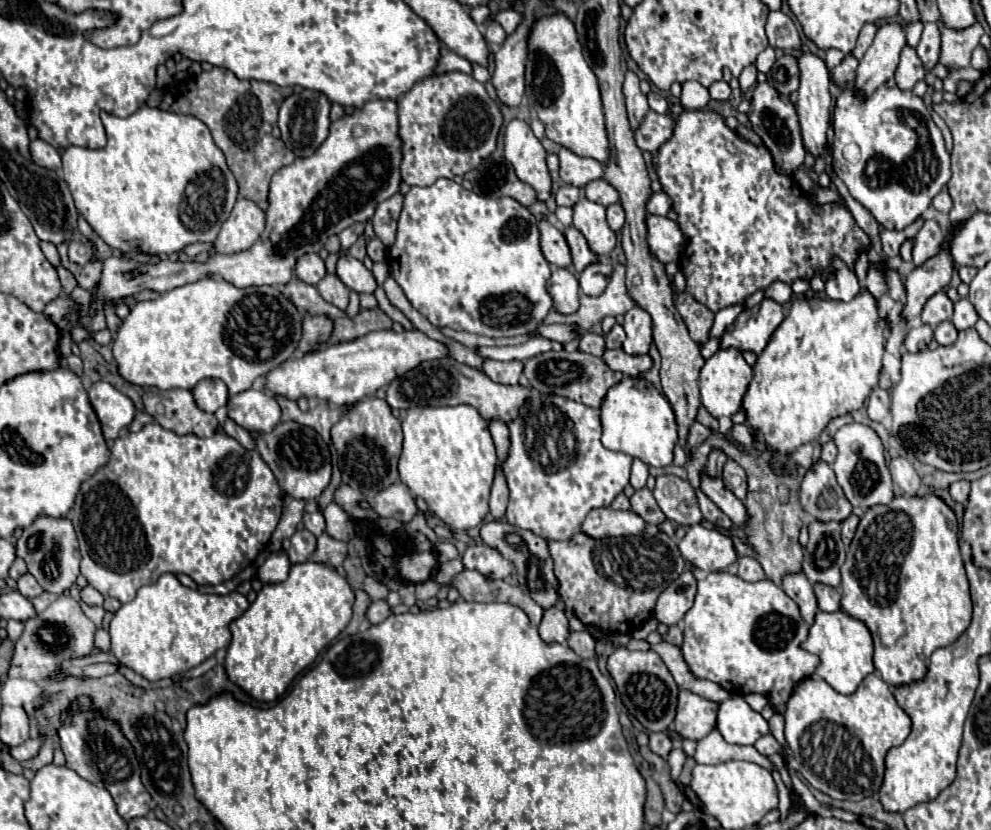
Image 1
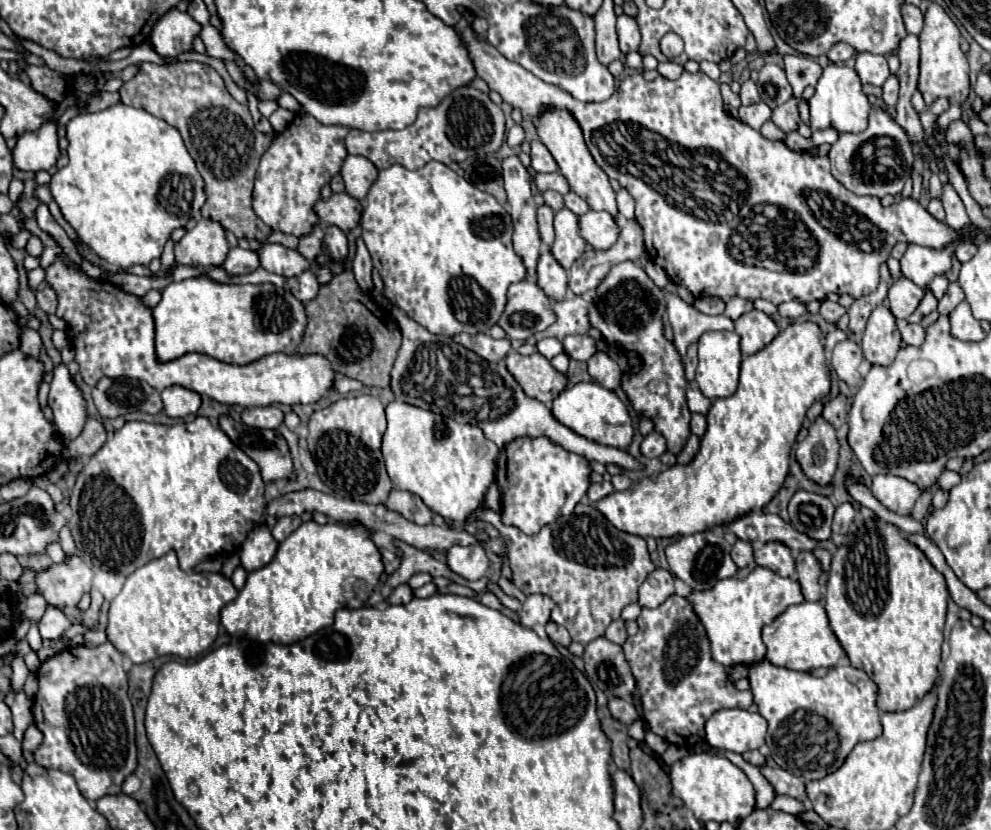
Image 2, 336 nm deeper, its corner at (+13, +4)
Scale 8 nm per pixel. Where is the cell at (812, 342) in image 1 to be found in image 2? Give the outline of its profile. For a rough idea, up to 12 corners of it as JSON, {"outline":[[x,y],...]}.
{"outline":[[792,322],[712,402],[700,452],[598,500],[618,530],[694,534],[762,510],[824,334]]}

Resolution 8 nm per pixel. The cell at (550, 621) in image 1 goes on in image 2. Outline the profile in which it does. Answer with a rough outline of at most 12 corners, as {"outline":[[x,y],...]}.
{"outline":[[548,596],[526,598],[520,622],[526,628],[546,624],[554,602]]}

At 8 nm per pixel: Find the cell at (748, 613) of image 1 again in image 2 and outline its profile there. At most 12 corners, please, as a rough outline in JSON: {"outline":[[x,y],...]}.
{"outline":[[756,566],[686,596],[716,662],[764,660],[762,628],[804,602]]}

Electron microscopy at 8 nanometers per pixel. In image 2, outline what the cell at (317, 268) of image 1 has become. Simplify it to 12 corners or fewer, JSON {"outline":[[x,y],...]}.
{"outline":[[236,246],[222,268],[228,274],[250,274],[260,268],[254,250]]}

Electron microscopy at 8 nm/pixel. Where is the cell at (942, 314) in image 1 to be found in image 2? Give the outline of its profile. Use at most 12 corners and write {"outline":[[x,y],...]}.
{"outline":[[908,278],[890,286],[888,302],[898,320],[908,318],[926,290]]}

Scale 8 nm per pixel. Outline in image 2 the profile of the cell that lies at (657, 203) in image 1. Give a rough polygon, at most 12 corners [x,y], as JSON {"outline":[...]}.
{"outline":[[624,188],[618,190],[618,210],[626,220],[634,218],[636,202]]}

